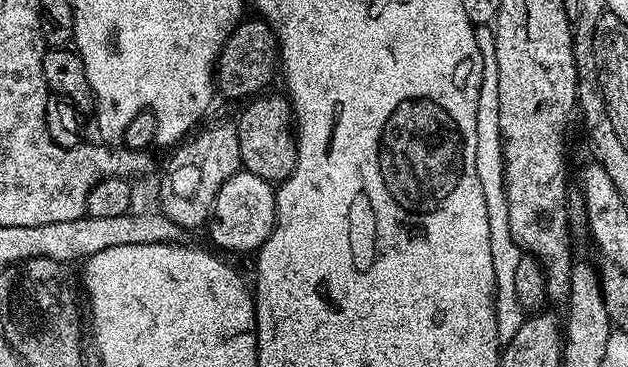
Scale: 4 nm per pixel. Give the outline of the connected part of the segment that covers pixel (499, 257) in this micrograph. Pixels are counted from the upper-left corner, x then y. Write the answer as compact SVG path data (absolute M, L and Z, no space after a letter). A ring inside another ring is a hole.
M491 24L475 25L475 37L477 38L477 50L481 50L481 58L483 59L483 69L481 70L481 90L477 94L477 178L481 182L481 191L485 193L485 210L489 213L489 246L493 249L493 274L495 275L495 313L497 314L497 334L500 341L506 342L513 338L513 334L517 334L519 325L525 319L525 313L521 302L517 302L517 290L513 290L513 277L517 271L517 262L521 262L521 258L525 255L519 243L513 238L513 234L509 230L509 202L505 194L505 174L503 173L503 135L501 134L501 114L499 113L499 91L497 90L497 54L495 53L495 29Z

